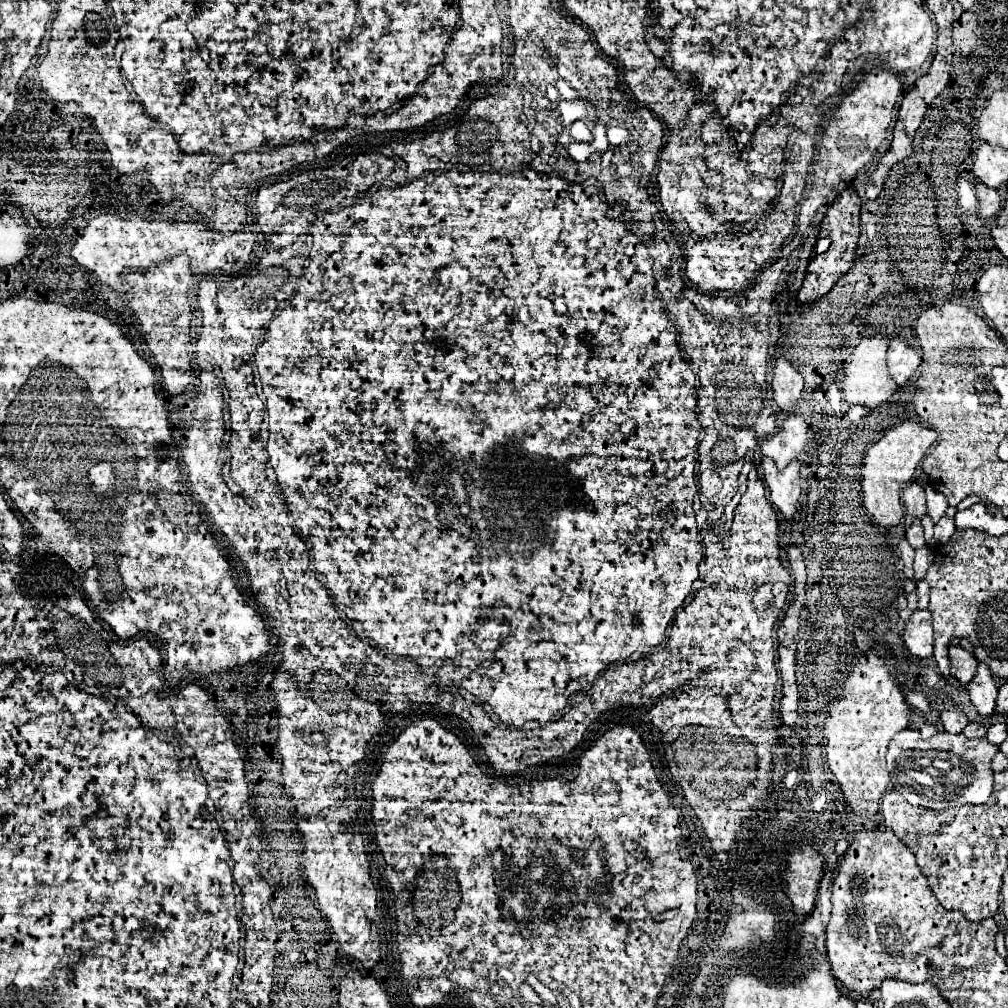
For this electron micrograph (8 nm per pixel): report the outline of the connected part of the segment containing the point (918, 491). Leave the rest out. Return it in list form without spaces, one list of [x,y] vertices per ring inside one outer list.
[[[909,483],[905,487],[905,491],[901,493],[901,501],[905,505],[905,513],[907,513],[907,519],[913,521],[915,517],[921,519],[925,515],[925,493],[923,493],[923,487],[919,483]]]

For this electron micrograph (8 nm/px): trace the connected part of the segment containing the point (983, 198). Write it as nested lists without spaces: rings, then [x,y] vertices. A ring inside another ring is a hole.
[[[979,183],[979,193],[977,193],[977,203],[979,203],[979,215],[983,219],[991,219],[997,215],[997,211],[1001,209],[1001,195],[997,193],[997,189],[987,187],[985,183]]]

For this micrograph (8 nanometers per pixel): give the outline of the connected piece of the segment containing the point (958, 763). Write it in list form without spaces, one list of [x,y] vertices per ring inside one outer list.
[[[941,721],[933,725],[937,727],[937,733],[931,739],[921,739],[917,731],[907,729],[895,735],[895,739],[889,743],[887,769],[891,773],[891,783],[911,805],[921,805],[927,809],[947,809],[947,807],[957,807],[963,803],[975,803],[975,805],[985,803],[993,791],[991,761],[999,753],[999,745],[989,743],[987,739],[965,739],[965,735],[947,733]]]

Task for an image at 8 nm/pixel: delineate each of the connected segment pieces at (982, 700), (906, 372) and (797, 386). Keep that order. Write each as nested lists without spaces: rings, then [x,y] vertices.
[[[979,663],[977,675],[967,685],[971,703],[983,717],[991,717],[995,713],[995,699],[997,699],[997,683],[985,663]]]
[[[895,337],[889,341],[887,347],[887,369],[891,371],[891,377],[899,387],[911,379],[911,371],[921,365],[921,351],[907,345],[901,337]]]
[[[777,365],[773,371],[773,399],[783,411],[793,411],[803,393],[803,375],[793,365]]]

